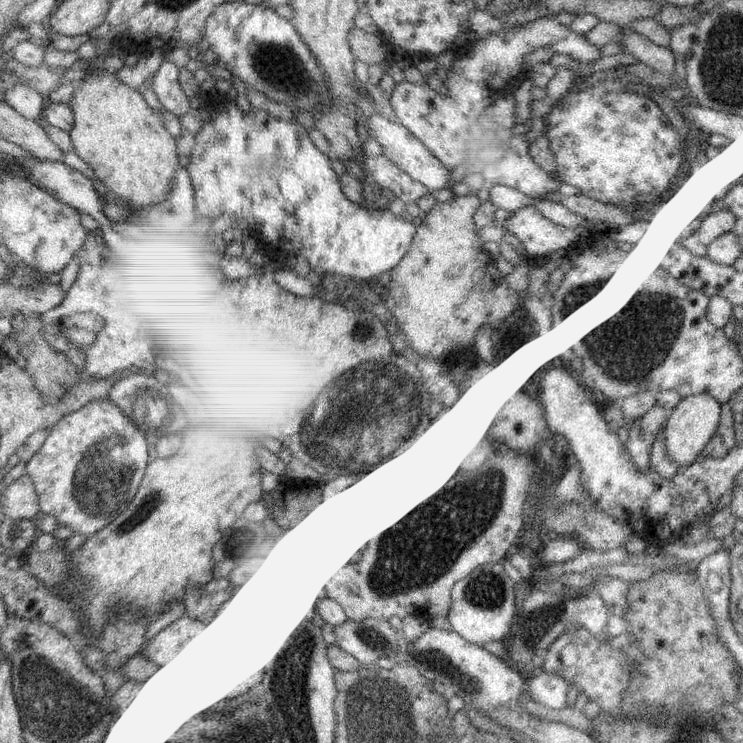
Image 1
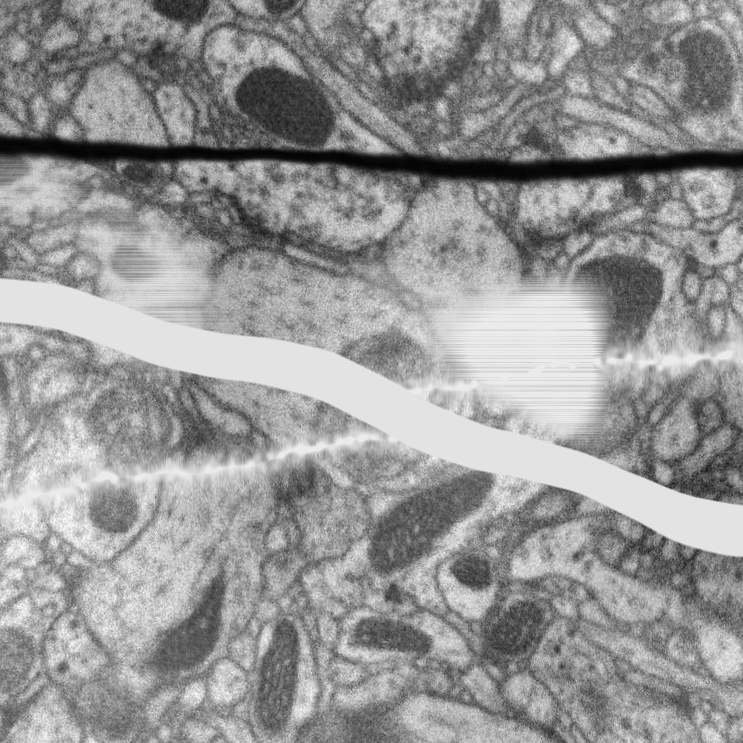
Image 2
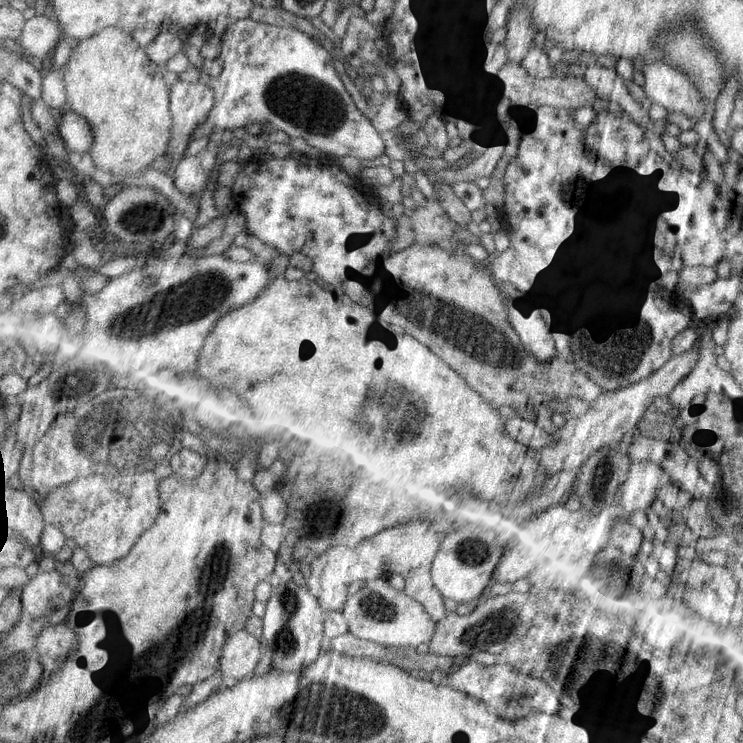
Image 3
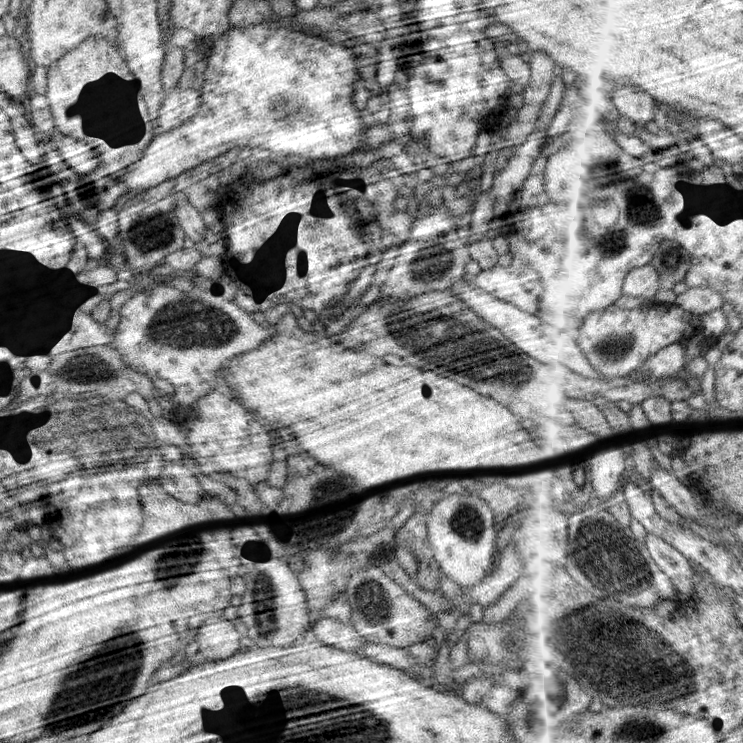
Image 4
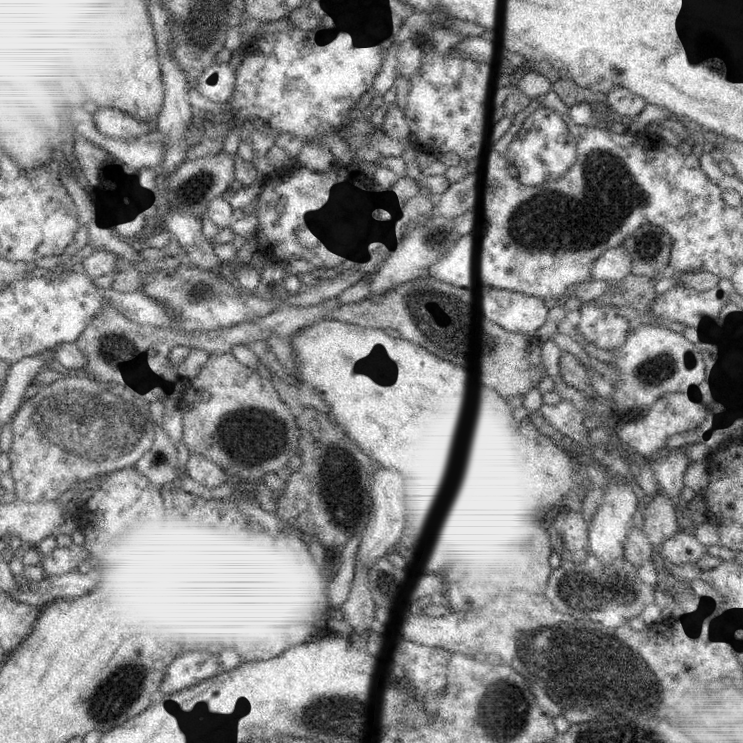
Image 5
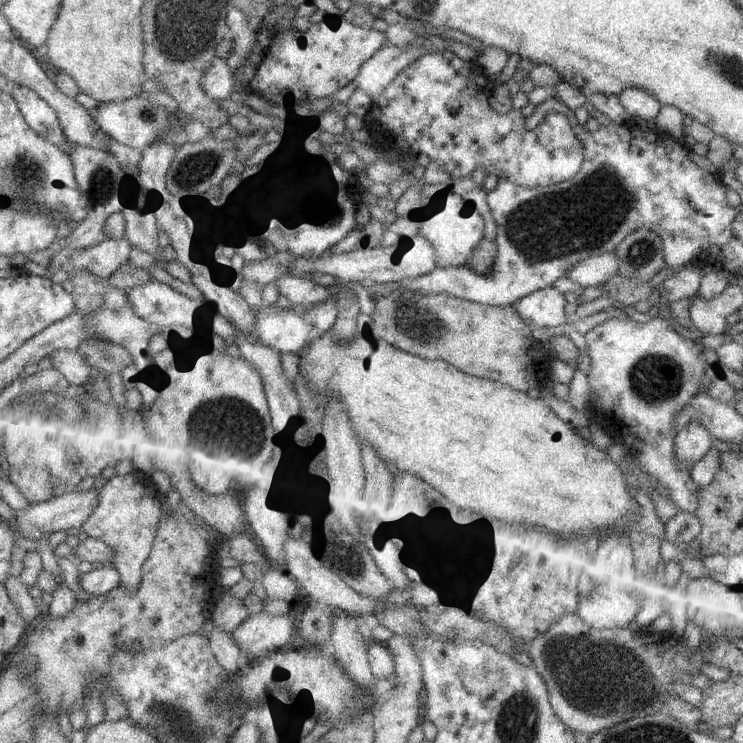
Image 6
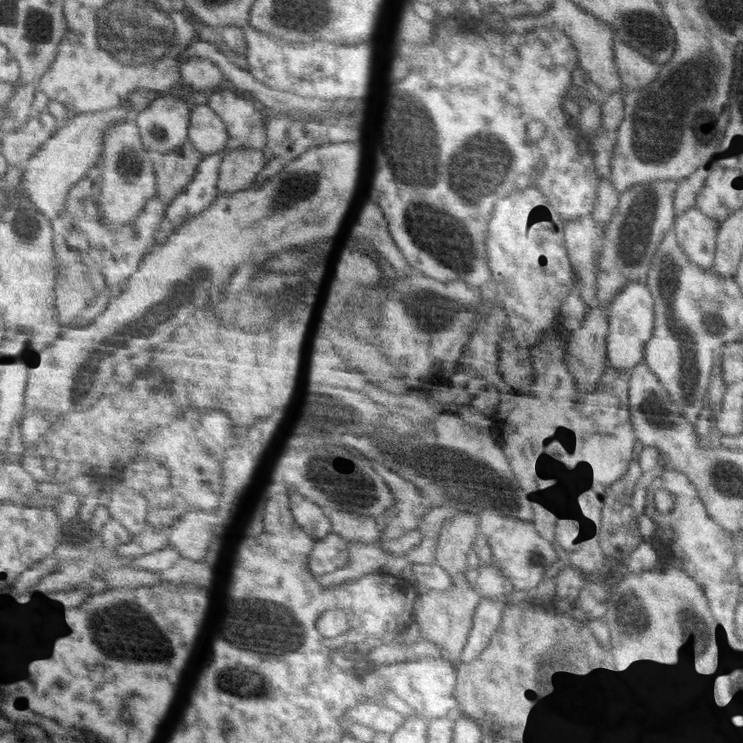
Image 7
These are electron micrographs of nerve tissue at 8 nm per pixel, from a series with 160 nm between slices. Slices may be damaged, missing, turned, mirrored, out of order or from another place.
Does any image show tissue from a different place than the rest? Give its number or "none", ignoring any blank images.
7

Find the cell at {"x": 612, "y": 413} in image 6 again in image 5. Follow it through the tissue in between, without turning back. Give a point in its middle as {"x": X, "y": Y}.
{"x": 653, "y": 362}

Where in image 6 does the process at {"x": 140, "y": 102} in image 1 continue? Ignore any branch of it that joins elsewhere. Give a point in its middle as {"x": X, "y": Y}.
{"x": 99, "y": 39}

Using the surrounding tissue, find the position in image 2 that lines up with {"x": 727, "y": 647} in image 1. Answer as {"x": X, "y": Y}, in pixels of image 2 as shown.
{"x": 686, "y": 673}

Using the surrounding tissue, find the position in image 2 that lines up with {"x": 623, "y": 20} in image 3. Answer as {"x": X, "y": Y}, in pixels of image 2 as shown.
{"x": 623, "y": 45}

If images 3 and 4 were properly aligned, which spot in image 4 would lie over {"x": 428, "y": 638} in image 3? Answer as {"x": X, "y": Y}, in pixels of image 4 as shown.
{"x": 447, "y": 648}

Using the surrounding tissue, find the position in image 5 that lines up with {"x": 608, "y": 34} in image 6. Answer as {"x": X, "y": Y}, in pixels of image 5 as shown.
{"x": 601, "y": 33}

